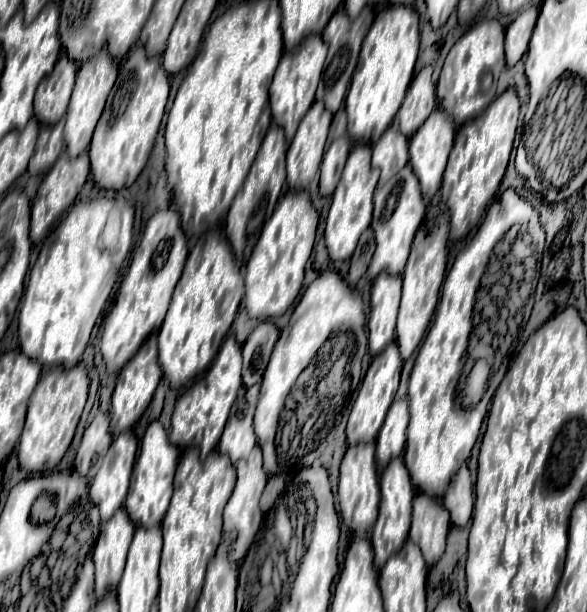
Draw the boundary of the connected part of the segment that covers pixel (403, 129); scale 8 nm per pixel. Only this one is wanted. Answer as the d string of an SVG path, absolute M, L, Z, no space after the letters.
M423 68L411 82L411 90L407 92L407 98L397 114L399 120L399 132L405 138L411 138L421 124L429 118L429 114L437 108L435 98L435 84L433 84L433 68Z

